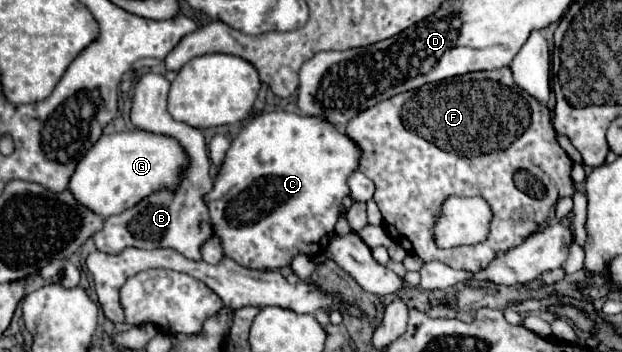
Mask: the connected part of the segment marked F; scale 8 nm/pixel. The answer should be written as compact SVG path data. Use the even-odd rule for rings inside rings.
M509 67L465 73L461 77L427 83L415 91L395 95L361 111L345 127L345 133L361 151L357 169L375 183L373 199L379 205L385 229L391 235L397 233L407 239L411 251L423 261L437 259L453 269L481 271L499 251L521 245L529 235L545 229L555 213L555 203L575 191L571 181L573 161L557 143L549 109L515 85ZM449 195L481 195L491 205L493 221L485 243L455 249L439 249L435 245L431 227L439 215L441 203Z

